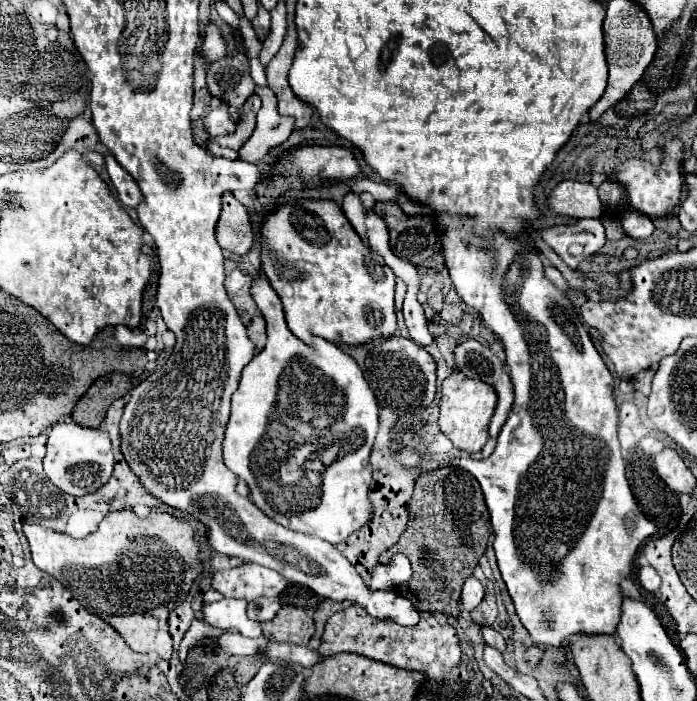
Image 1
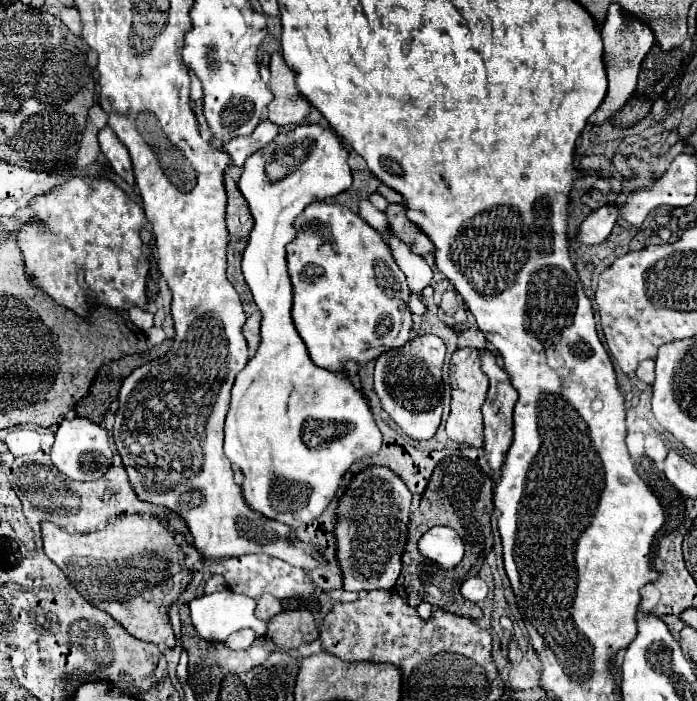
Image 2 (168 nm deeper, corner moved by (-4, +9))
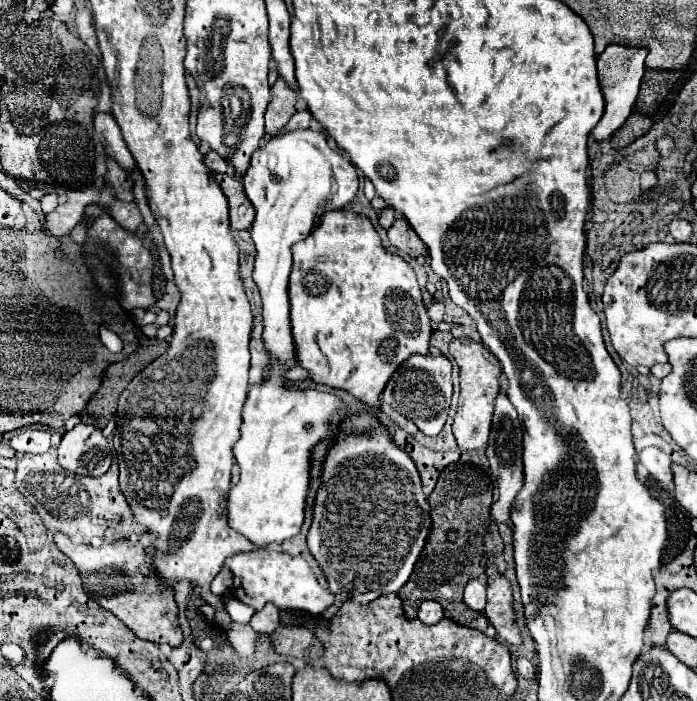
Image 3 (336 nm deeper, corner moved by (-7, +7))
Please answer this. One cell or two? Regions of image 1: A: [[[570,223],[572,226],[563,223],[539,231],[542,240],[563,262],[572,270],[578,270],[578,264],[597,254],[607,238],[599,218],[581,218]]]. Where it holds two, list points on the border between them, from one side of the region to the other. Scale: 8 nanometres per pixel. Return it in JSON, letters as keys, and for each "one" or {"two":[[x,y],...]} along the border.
{"A":"one"}

